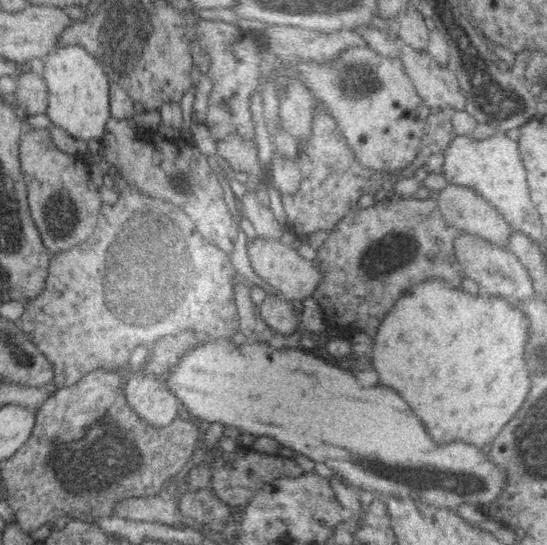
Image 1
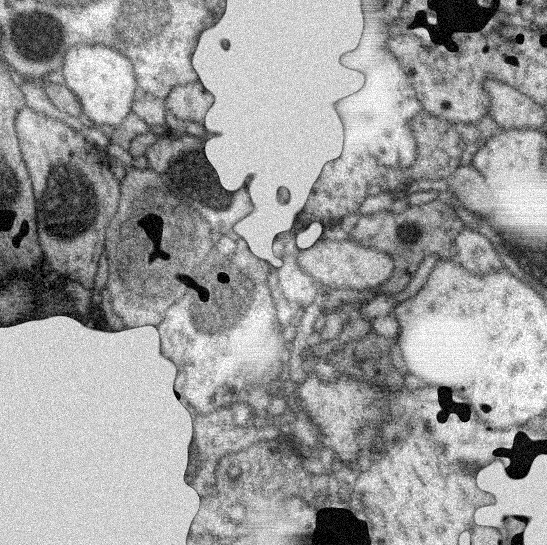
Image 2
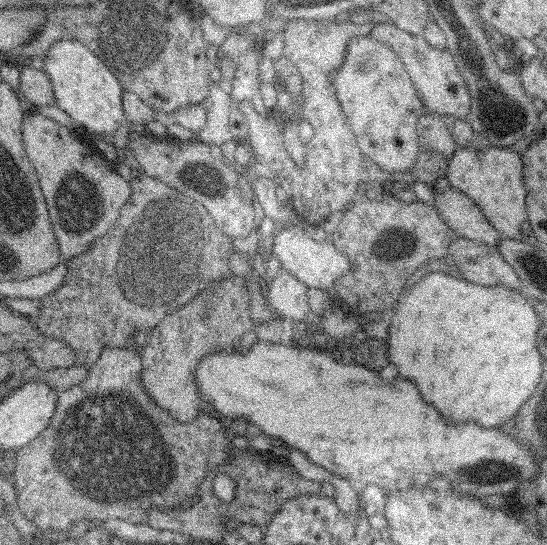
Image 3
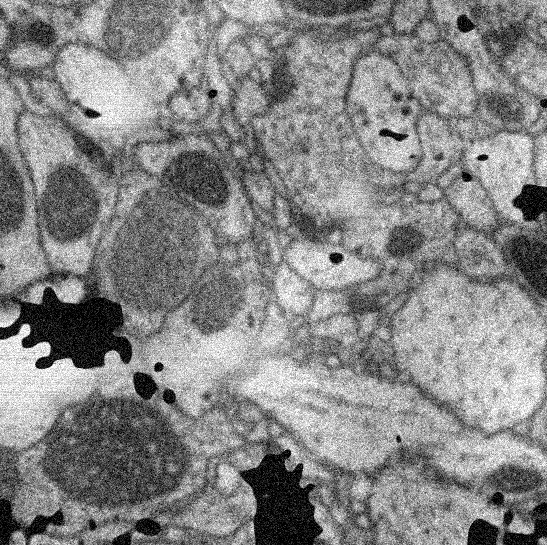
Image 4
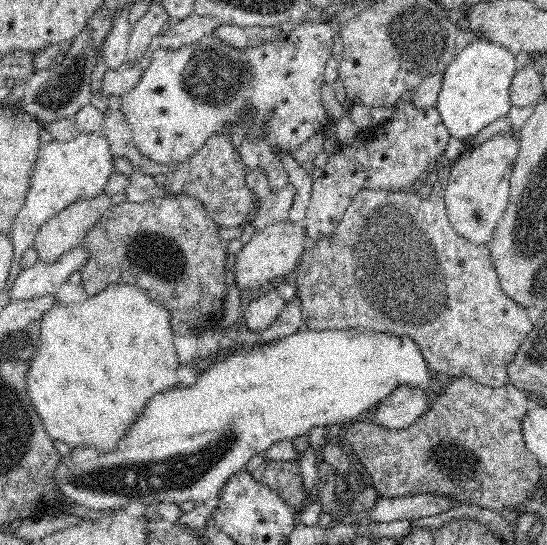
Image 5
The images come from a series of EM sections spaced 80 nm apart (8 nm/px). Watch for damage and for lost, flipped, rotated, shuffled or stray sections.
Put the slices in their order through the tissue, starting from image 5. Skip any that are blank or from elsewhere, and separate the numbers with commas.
5, 1, 3, 4, 2

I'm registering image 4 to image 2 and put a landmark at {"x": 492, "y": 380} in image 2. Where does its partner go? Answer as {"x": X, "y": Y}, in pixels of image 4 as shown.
{"x": 492, "y": 380}

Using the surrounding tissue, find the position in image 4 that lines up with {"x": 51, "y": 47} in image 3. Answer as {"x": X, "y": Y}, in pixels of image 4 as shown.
{"x": 52, "y": 49}

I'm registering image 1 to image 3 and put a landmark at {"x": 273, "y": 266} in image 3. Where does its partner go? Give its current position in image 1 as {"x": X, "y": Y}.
{"x": 264, "y": 280}

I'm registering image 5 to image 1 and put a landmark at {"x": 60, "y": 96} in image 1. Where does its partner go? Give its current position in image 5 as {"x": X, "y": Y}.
{"x": 488, "y": 90}

